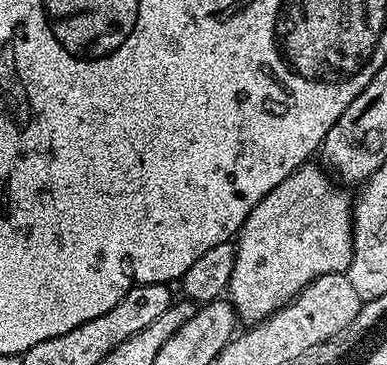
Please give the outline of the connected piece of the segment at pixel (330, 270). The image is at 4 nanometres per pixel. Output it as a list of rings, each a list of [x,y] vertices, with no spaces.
[[[313,160],[303,163],[298,170],[291,172],[291,176],[287,176],[287,180],[283,180],[283,184],[279,184],[271,192],[267,192],[267,196],[263,196],[263,200],[259,200],[259,204],[255,204],[255,208],[251,208],[247,220],[241,225],[241,229],[236,235],[235,245],[237,247],[237,255],[235,256],[235,272],[231,272],[227,297],[233,303],[233,306],[237,310],[238,319],[242,323],[256,324],[262,322],[264,318],[270,318],[276,310],[281,310],[289,302],[292,302],[298,294],[303,292],[303,288],[307,288],[307,284],[311,284],[319,276],[323,276],[324,274],[343,274],[348,271],[351,264],[351,256],[353,255],[353,208],[355,202],[351,194],[349,198],[348,192],[345,191],[348,189],[344,185],[334,181],[320,165],[317,167],[315,163],[316,161]]]

